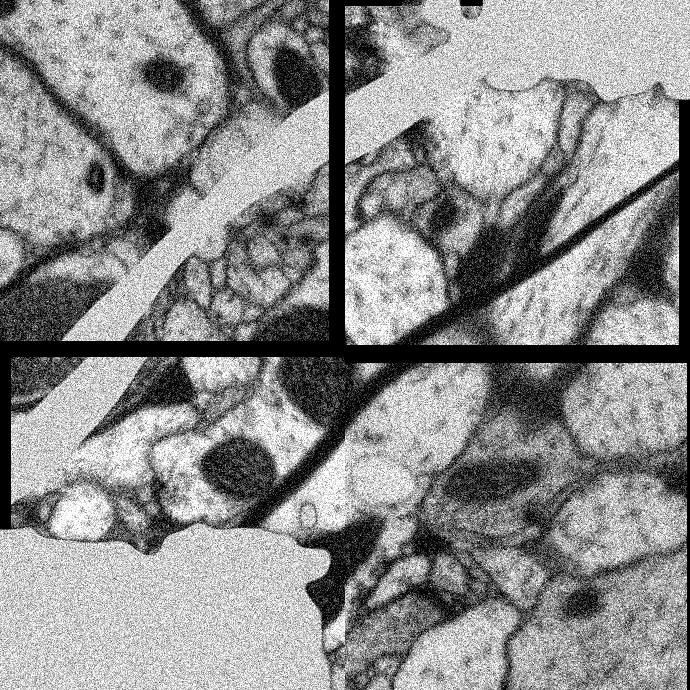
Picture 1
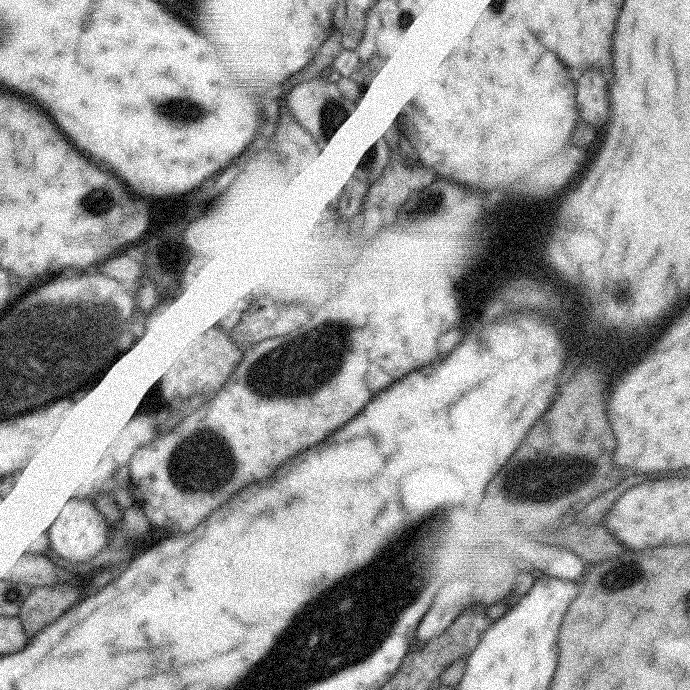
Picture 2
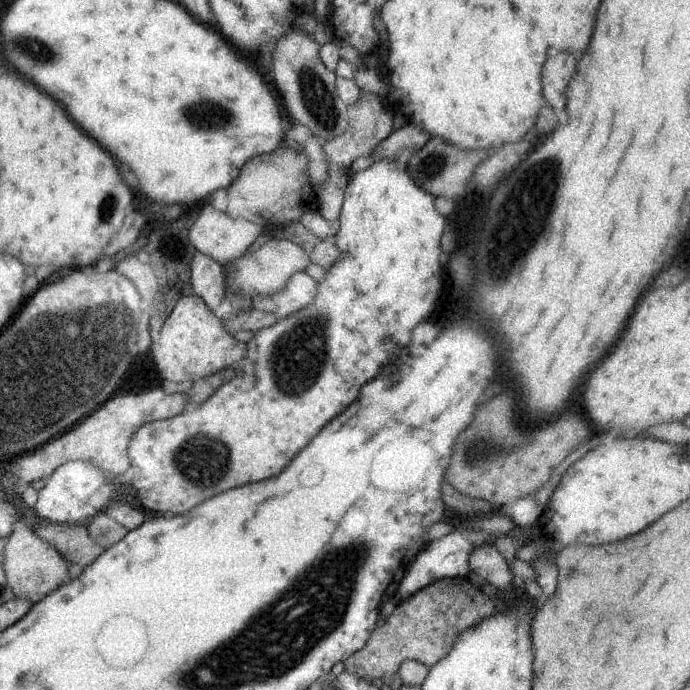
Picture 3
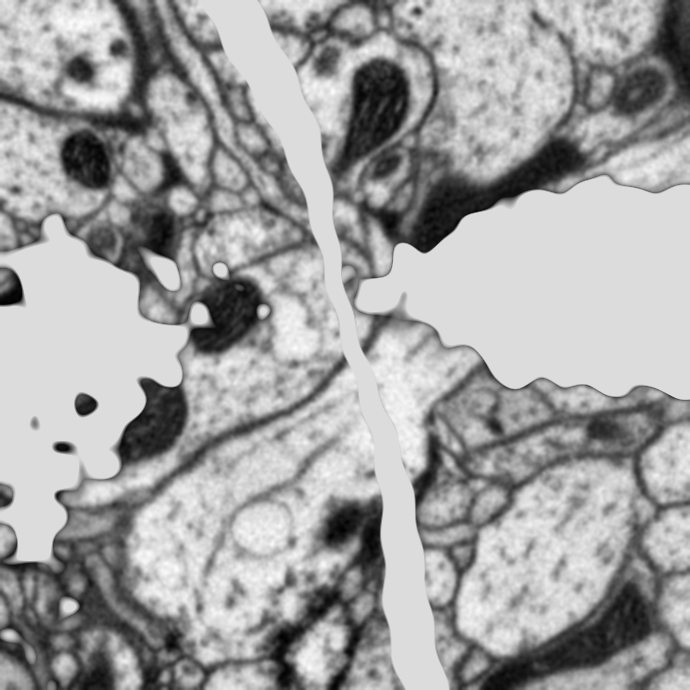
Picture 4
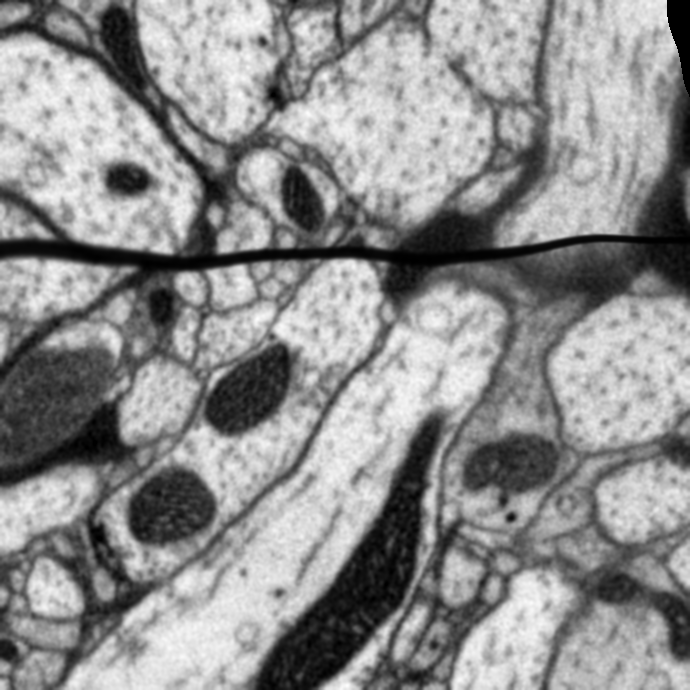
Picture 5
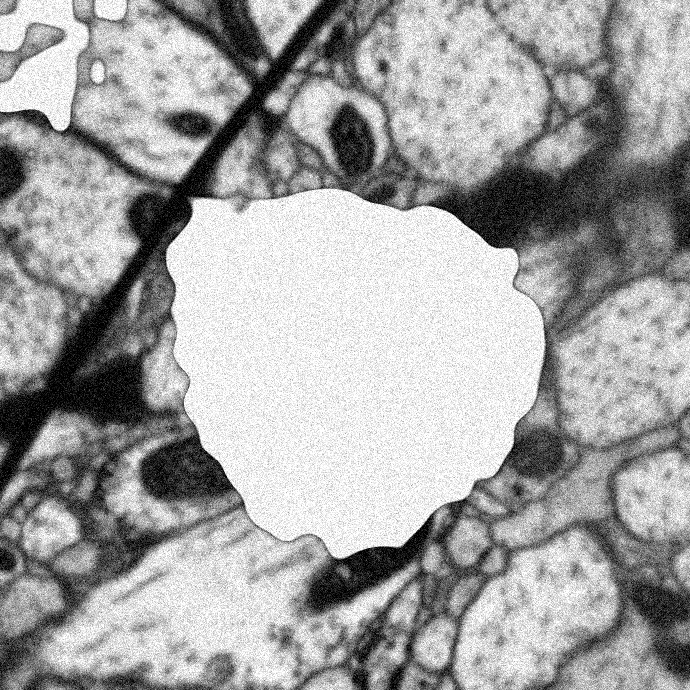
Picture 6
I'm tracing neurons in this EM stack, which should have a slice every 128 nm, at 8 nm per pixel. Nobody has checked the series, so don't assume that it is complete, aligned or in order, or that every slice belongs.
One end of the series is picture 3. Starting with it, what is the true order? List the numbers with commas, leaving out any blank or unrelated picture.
3, 1, 2, 5, 6, 4

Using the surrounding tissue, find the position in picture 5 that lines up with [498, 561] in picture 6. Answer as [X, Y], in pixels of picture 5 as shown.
[493, 590]

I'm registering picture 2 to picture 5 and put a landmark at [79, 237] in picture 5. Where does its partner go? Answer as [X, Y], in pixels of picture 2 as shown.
[96, 153]

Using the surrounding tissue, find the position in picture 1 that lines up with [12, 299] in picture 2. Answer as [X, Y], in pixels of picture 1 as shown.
[31, 273]

